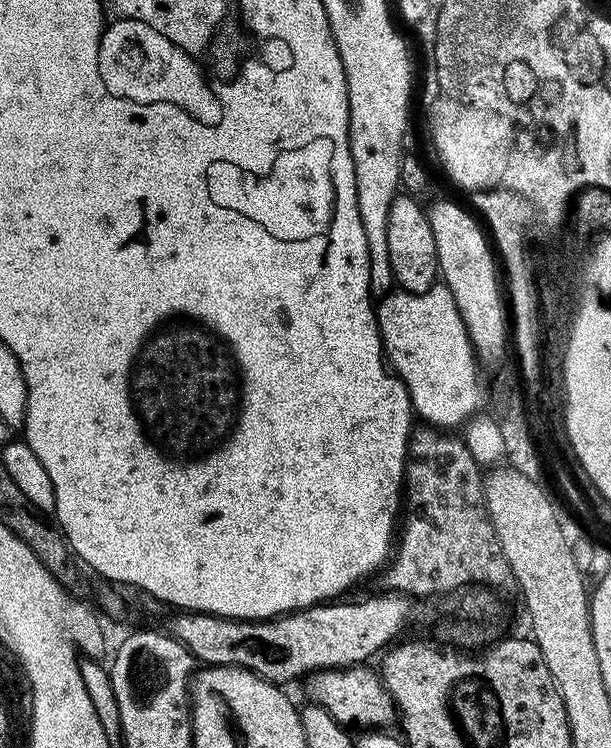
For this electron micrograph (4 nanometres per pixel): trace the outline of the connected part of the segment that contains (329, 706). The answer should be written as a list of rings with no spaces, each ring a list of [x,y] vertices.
[[[368,666],[350,668],[327,668],[325,672],[314,672],[307,677],[308,697],[311,703],[322,706],[330,718],[356,730],[388,730],[397,723],[398,713],[388,687],[375,671]]]

